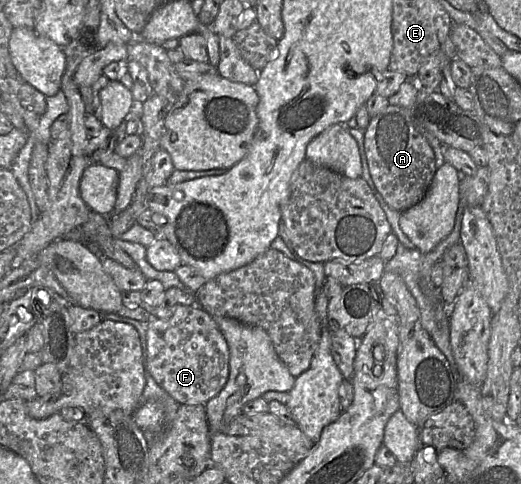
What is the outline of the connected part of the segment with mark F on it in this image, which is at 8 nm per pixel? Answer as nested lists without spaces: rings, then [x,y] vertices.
[[[198,303],[180,306],[169,318],[146,321],[146,369],[180,406],[205,405],[228,380],[228,344],[213,316]]]

